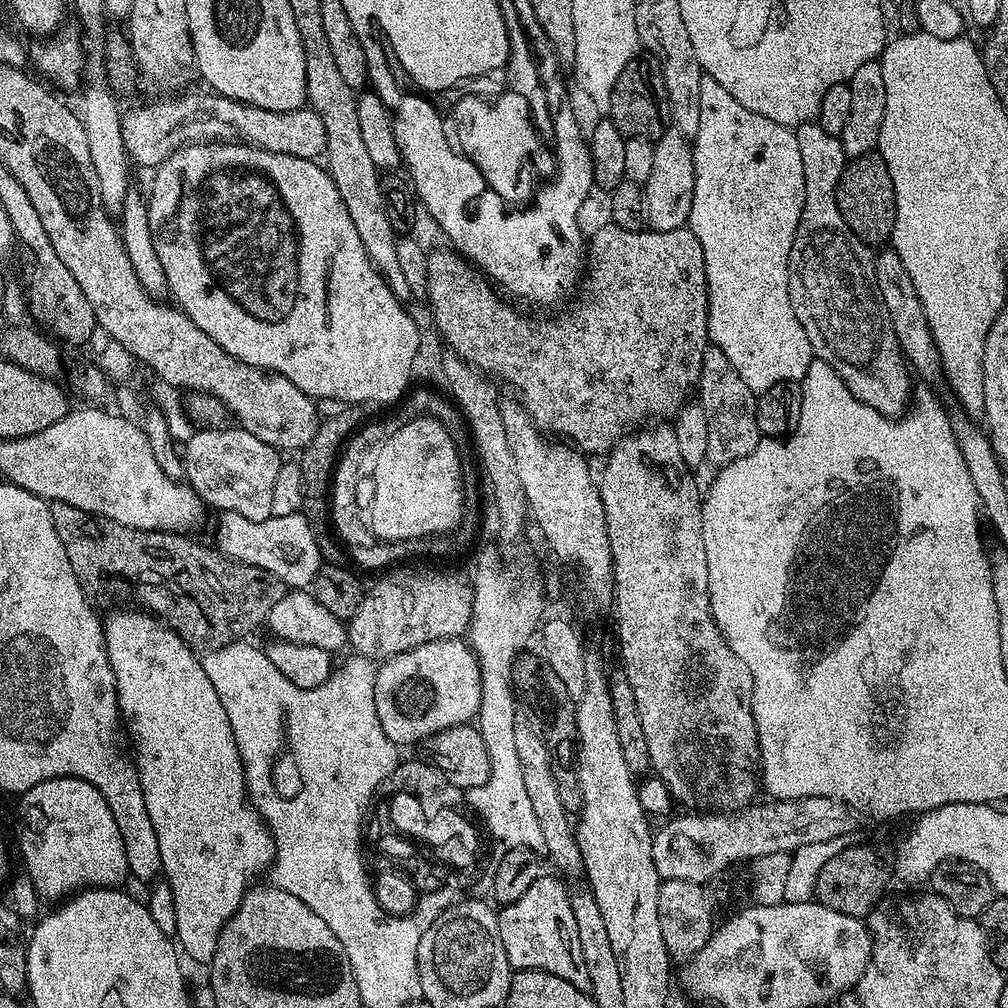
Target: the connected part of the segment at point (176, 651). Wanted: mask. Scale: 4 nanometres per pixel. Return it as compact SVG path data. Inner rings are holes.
M135 607L132 608L124 608L121 612L112 612L108 617L106 615L103 617L104 645L108 651L108 661L114 670L120 715L126 725L131 747L134 749L138 778L142 782L142 798L146 798L146 811L150 813L150 822L154 826L154 834L158 834L158 854L160 855L162 876L163 879L168 879L165 880L166 887L172 892L172 905L176 915L174 940L179 951L187 959L189 956L190 959L207 965L218 946L218 934L222 930L222 926L238 910L244 893L255 881L252 879L255 876L262 875L263 872L265 875L271 869L272 861L276 859L276 844L272 841L268 825L264 823L264 819L261 818L260 813L257 812L256 807L252 805L251 800L248 798L244 767L242 766L242 758L238 754L238 742L234 738L232 723L230 718L226 718L226 709L222 706L222 702L218 702L218 690L214 690L210 678L206 678L206 670L201 657L193 652L191 646L174 629L169 628L164 621L159 620L150 612L137 610Z

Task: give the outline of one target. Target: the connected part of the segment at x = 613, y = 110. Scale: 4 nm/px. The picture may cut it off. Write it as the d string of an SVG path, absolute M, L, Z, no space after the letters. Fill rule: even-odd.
M648 54L639 55L628 59L622 74L618 74L618 82L614 82L608 99L607 115L625 138L637 136L654 142L662 138L664 132L669 131L670 106L659 60Z

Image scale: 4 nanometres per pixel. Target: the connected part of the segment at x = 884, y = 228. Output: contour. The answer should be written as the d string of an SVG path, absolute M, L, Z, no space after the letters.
M869 154L849 159L842 170L836 197L838 210L842 210L842 218L846 218L846 226L850 226L850 230L854 230L854 234L865 244L884 246L891 241L896 221L894 182L890 178L886 162L880 155Z

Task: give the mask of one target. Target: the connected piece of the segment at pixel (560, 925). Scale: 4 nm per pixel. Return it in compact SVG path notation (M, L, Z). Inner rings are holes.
M541 874L534 886L518 898L518 902L505 904L499 909L502 946L513 969L554 974L558 978L566 978L570 986L578 986L578 990L590 993L590 977L586 962L582 962L578 926L574 926L572 898L569 889L564 889L565 881L552 876Z

